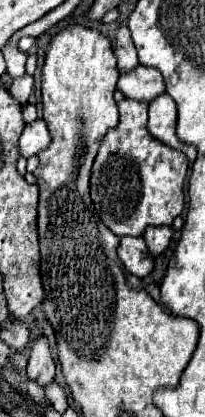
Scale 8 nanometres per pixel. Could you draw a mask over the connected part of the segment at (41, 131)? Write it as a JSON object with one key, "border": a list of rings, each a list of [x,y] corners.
{"border":[[[42,118],[24,126],[24,132],[20,136],[20,154],[24,158],[30,158],[30,156],[42,152],[48,144],[50,144],[50,134],[48,134],[46,122]]]}

